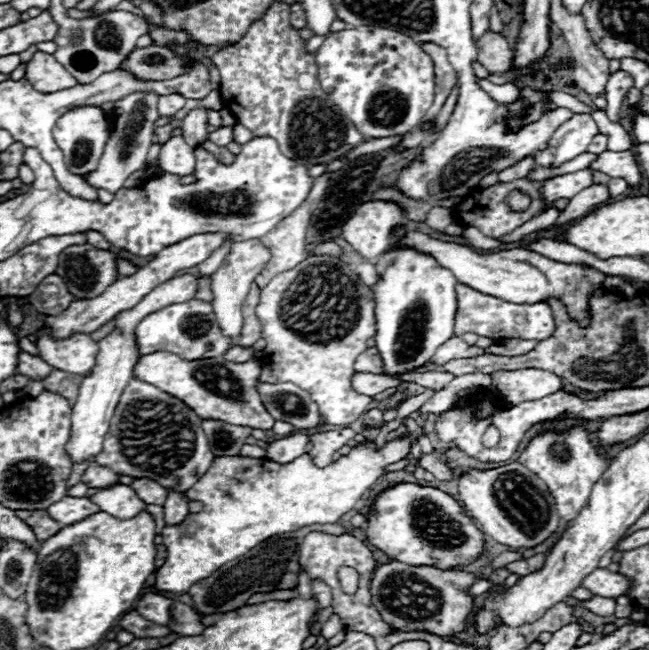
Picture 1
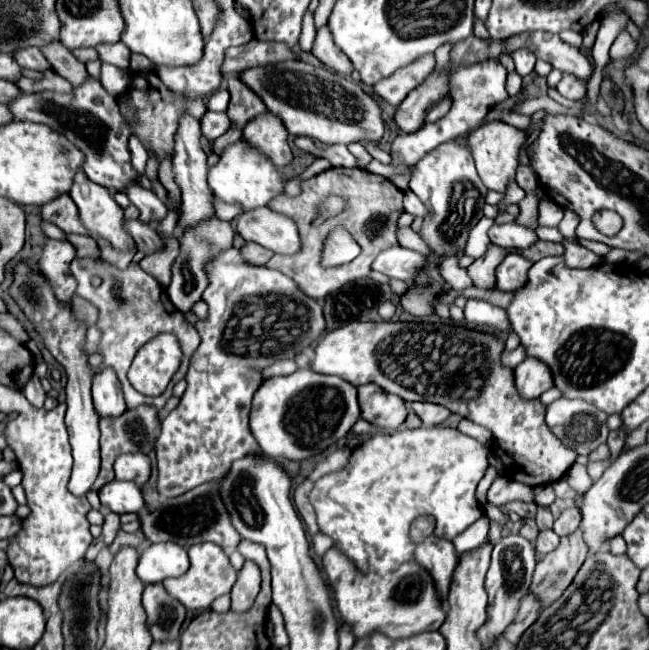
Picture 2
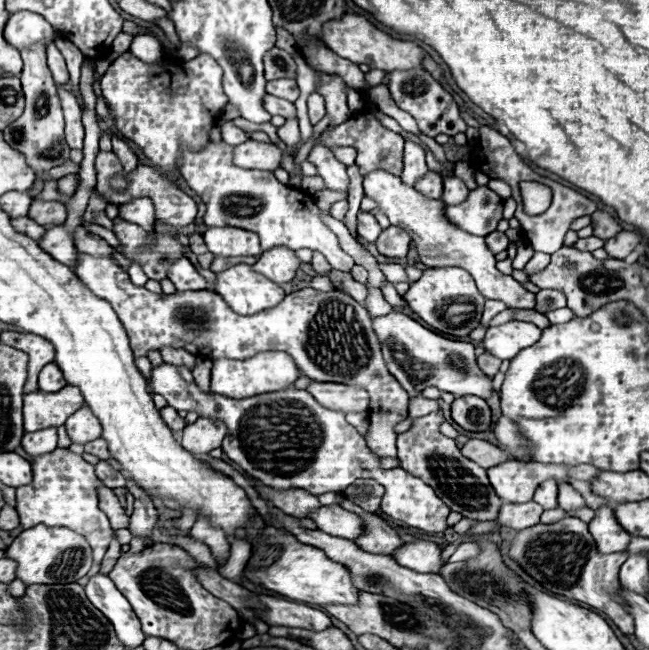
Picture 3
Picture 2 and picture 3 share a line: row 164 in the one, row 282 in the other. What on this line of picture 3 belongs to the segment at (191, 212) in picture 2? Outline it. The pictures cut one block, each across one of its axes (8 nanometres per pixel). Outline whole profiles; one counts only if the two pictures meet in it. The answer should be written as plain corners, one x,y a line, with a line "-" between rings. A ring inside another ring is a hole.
182,256
170,264
168,278
174,282
176,290
204,290
208,286
206,278
196,272
192,262

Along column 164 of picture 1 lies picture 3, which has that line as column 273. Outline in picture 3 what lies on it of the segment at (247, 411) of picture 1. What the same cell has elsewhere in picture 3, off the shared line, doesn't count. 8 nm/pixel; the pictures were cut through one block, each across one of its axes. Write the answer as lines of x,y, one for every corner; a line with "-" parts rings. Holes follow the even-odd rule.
264,352
264,354
258,354
256,358
248,358
244,362
232,362
232,360
224,360
224,358
220,362
214,362
210,388
216,394
242,400
242,398
252,398
252,396
290,388
290,386
294,386
294,382
300,376
302,376
302,372
298,370
292,356
288,356
284,352

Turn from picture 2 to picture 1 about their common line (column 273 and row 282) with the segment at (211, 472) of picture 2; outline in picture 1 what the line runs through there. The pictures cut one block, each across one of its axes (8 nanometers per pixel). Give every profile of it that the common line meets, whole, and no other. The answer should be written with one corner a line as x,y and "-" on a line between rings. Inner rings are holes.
308,256
300,266
278,274
262,288
256,316
266,340
264,350
270,350
262,358
262,382
292,382
310,392
329,424
350,424
366,412
370,398
354,392
350,378
356,356
368,348
366,340
376,334
374,294
360,280
354,290
350,264
334,256

